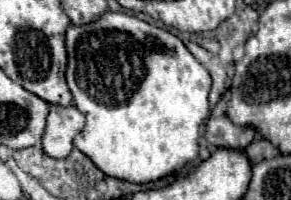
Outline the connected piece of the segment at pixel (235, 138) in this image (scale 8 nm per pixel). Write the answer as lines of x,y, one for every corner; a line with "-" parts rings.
222,100
212,110
208,122
210,122
210,130
204,134
204,138
216,148
230,148
230,150
242,152
256,136
252,128
240,128
228,120
226,102

